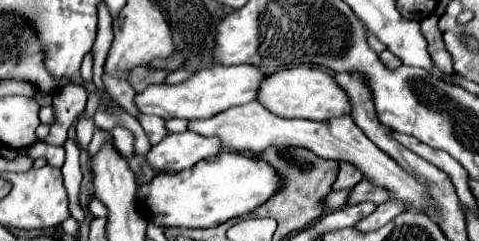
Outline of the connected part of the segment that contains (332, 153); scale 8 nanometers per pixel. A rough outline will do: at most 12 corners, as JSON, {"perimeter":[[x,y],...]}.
{"perimeter":[[258,102],[188,132],[232,152],[302,146],[344,160],[408,208],[426,188],[370,142],[350,116],[286,120]]}

